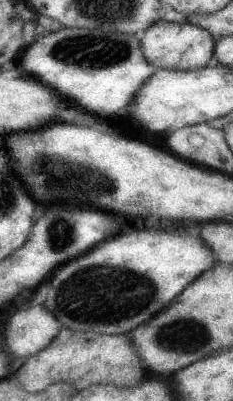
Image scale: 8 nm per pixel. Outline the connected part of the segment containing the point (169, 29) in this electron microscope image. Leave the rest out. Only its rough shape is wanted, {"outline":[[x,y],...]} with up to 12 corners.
{"outline":[[153,23],[141,37],[149,65],[207,67],[215,39],[192,23]]}

